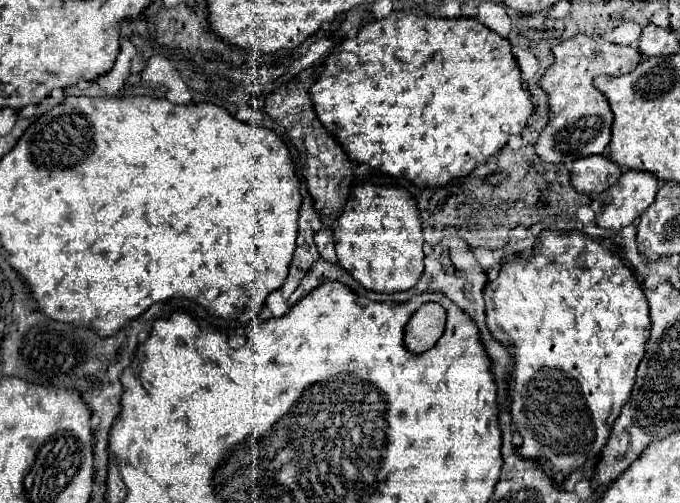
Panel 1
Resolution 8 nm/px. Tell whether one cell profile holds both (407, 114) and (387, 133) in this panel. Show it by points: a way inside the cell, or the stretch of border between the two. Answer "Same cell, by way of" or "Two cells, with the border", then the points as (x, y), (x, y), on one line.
Same cell, by way of (398, 126)

